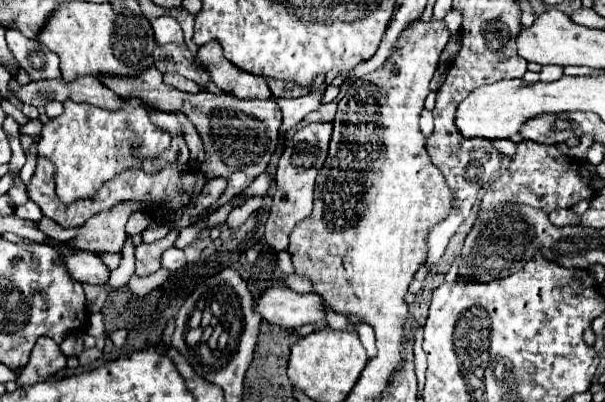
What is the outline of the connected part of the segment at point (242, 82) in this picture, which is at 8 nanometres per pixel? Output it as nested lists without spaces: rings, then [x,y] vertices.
[[[206,43],[200,47],[198,63],[206,65],[212,81],[228,95],[238,99],[270,99],[272,93],[266,87],[266,79],[258,75],[246,75],[246,71],[238,71],[226,57],[222,55],[222,47],[218,43]]]

